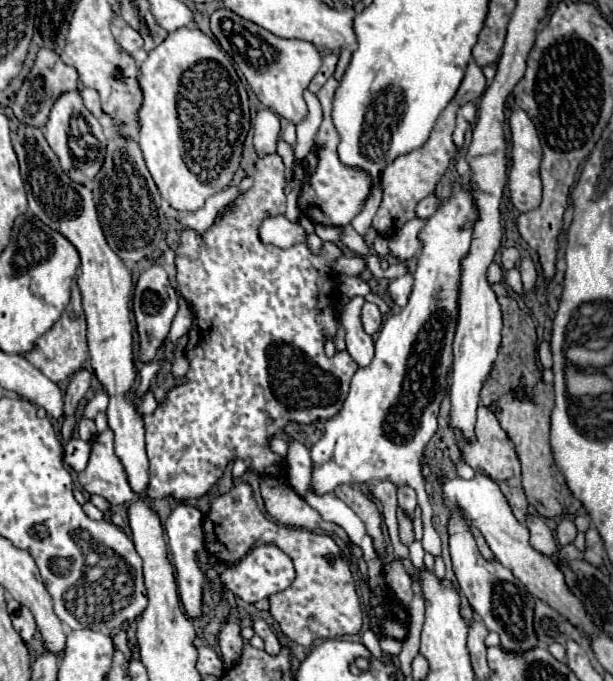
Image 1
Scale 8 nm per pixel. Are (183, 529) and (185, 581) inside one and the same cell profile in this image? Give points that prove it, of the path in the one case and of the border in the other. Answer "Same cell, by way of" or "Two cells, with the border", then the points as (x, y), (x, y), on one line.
Same cell, by way of (178, 550)

